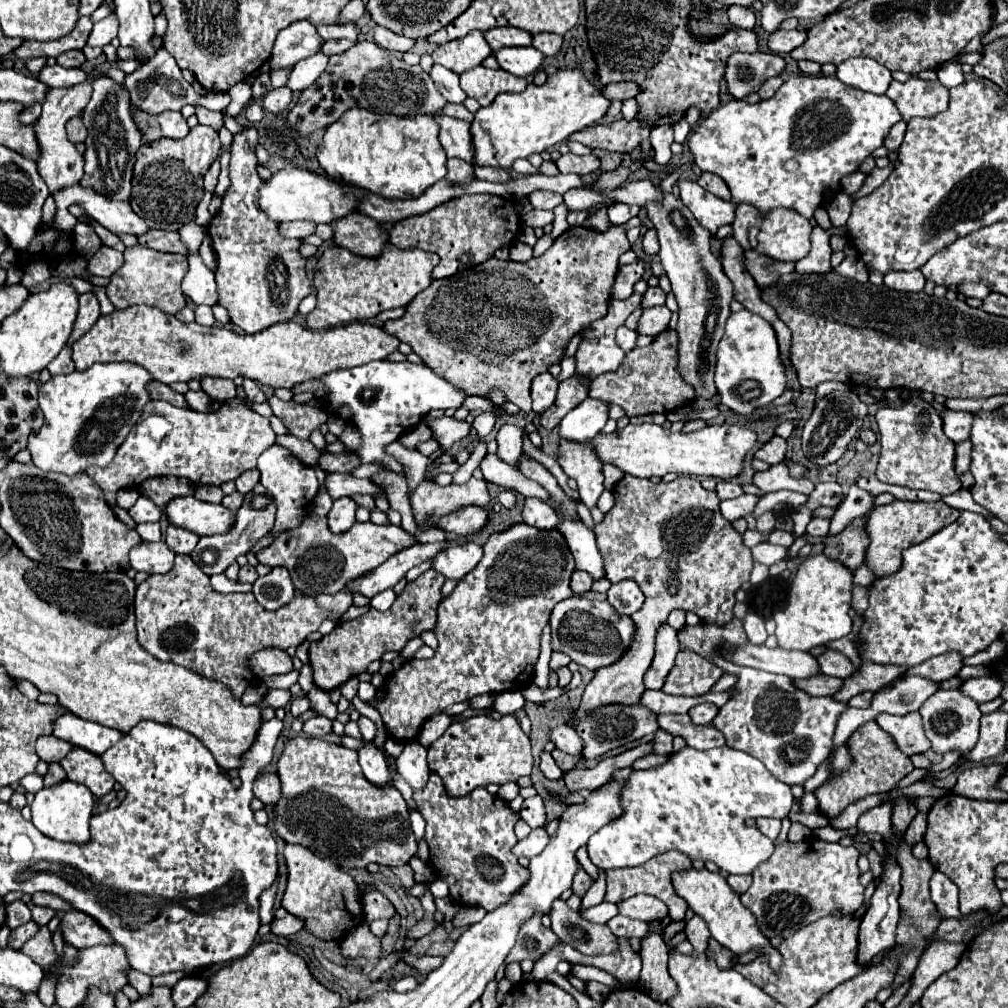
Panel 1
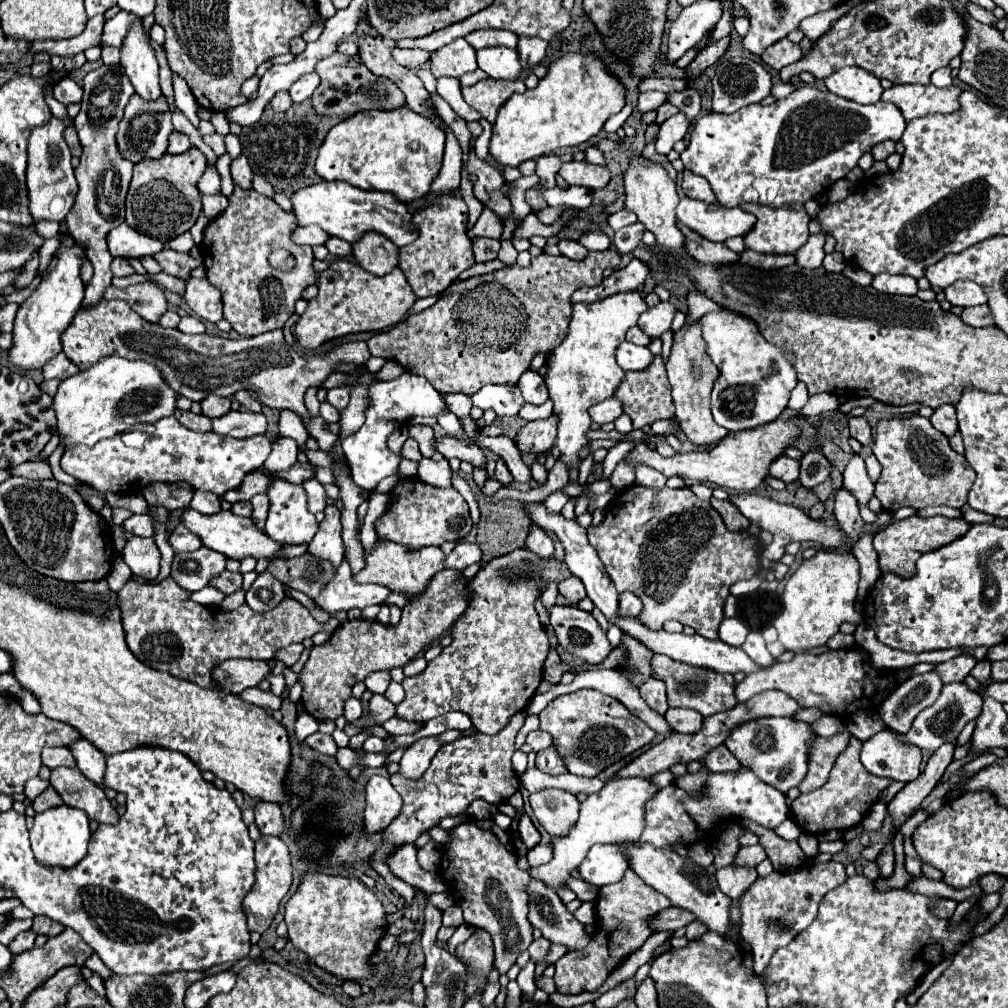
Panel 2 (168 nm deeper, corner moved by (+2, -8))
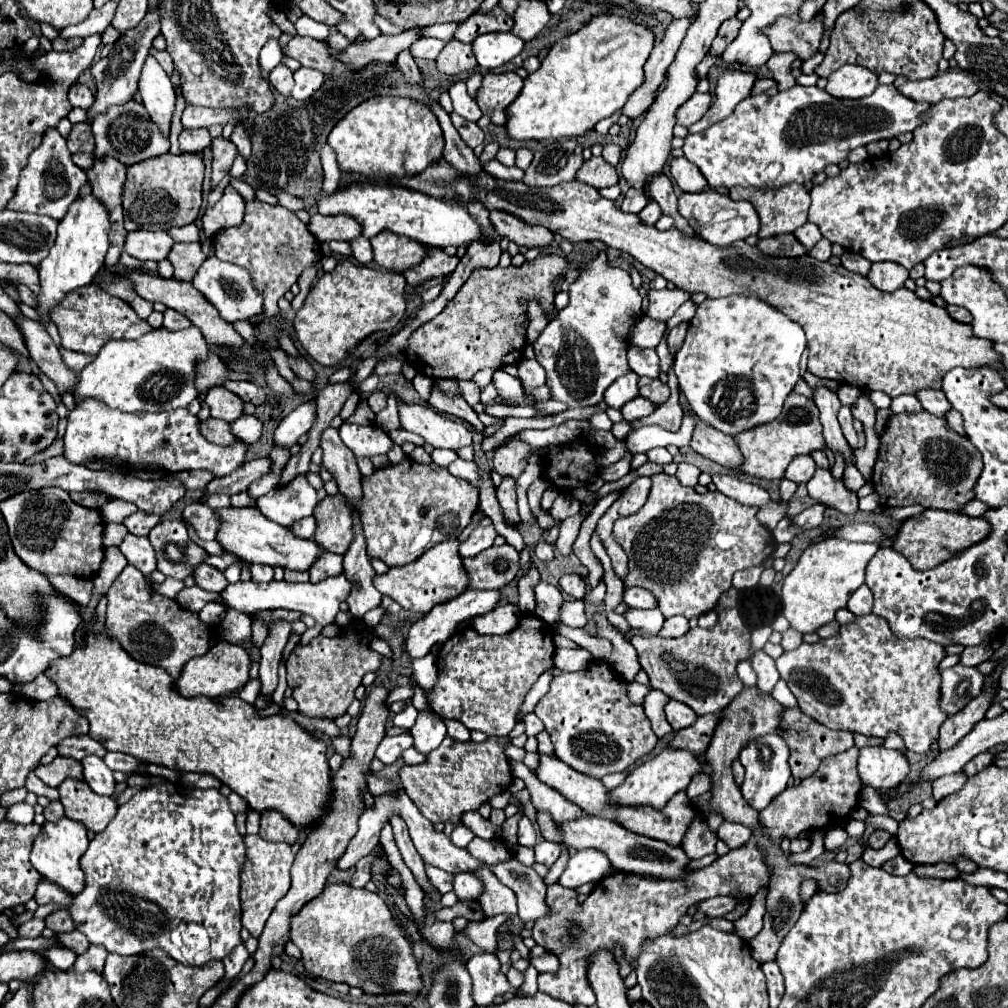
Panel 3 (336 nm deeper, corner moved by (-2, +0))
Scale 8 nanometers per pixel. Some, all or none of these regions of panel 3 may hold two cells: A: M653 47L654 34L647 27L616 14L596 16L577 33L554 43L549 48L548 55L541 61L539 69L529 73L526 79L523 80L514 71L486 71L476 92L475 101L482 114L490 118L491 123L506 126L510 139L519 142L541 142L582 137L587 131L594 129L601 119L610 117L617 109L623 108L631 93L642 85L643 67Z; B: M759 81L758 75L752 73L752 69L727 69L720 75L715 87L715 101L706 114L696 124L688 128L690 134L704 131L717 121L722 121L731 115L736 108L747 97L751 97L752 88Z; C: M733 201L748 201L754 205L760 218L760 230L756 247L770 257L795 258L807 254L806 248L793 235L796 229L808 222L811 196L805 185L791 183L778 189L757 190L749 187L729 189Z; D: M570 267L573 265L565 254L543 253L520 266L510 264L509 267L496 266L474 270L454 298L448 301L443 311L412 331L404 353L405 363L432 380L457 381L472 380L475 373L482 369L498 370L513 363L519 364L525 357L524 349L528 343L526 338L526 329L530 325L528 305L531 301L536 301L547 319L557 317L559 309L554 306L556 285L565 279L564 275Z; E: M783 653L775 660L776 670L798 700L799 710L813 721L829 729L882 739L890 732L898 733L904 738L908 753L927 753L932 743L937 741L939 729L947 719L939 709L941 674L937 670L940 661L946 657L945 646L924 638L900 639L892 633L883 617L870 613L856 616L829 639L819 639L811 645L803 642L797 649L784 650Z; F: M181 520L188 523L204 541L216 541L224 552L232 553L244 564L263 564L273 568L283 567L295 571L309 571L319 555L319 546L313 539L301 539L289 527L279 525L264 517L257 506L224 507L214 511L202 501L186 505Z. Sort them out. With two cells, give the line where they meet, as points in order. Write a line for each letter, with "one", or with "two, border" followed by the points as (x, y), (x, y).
A: two, border (523, 80), (519, 92), (504, 109), (505, 124)
B: one
C: two, border (792, 234), (778, 234), (759, 239)
D: one
E: one
F: two, border (216, 511), (219, 524), (215, 538)

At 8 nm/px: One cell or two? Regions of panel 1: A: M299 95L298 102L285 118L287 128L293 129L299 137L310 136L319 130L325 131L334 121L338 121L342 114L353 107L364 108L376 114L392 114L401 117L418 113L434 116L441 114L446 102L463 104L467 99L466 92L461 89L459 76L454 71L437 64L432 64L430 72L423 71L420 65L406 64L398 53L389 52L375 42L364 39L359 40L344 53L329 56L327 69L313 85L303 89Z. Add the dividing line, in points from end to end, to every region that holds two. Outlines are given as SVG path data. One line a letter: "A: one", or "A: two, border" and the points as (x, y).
A: two, border (429, 72), (431, 80), (446, 101)

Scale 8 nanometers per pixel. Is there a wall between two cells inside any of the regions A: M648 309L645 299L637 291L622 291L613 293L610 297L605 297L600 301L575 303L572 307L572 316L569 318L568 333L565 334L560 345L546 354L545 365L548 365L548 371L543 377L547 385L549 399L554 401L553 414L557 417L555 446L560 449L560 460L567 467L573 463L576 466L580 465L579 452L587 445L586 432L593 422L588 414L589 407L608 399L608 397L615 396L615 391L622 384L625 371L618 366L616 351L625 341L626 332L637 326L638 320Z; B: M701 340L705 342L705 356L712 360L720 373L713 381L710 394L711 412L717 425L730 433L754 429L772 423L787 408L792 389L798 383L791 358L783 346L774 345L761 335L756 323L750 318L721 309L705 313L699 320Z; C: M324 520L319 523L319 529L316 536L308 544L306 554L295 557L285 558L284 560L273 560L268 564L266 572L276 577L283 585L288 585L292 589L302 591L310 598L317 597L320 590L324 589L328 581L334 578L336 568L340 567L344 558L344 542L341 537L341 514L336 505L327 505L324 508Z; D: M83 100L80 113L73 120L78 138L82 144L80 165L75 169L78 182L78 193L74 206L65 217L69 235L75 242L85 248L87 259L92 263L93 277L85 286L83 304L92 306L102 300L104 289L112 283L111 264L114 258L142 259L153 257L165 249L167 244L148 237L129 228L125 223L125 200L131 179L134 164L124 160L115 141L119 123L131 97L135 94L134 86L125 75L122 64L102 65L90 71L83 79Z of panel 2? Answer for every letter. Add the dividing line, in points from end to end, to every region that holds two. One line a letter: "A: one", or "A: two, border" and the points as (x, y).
A: one
B: one
C: two, border (307, 553), (322, 559), (335, 568)
D: two, border (124, 223), (118, 224), (106, 237), (107, 249), (114, 257)

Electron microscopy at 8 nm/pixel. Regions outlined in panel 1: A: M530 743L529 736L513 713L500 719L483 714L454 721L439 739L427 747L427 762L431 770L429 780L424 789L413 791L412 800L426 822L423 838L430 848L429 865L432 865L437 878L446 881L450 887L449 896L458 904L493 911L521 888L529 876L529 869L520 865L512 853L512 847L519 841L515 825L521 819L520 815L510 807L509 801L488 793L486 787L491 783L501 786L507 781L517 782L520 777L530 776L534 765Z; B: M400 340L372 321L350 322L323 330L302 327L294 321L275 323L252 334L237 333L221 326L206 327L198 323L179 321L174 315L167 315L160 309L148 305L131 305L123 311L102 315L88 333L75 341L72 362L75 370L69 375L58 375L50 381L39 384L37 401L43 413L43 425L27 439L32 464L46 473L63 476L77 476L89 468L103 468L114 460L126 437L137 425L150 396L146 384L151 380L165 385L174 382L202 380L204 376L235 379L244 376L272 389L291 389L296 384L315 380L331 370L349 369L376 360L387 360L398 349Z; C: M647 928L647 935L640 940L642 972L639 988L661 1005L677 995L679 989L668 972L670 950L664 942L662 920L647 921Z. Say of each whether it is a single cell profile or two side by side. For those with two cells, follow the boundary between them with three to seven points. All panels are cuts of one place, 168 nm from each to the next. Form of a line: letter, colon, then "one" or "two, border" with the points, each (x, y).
A: two, border (431, 772), (435, 772), (445, 788), (454, 795), (463, 795), (478, 786), (485, 787)
B: two, border (75, 370), (83, 370), (96, 361), (127, 360), (139, 364), (153, 379)
C: one

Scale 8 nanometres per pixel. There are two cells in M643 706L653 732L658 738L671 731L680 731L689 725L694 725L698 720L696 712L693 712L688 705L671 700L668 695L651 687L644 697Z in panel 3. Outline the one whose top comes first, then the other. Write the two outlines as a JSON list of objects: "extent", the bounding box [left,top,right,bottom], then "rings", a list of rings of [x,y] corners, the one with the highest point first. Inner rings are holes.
[{"extent":[643,687,673,738],"rings":[[[651,687],[647,690],[647,695],[645,695],[643,700],[645,713],[651,723],[654,734],[658,738],[662,738],[664,735],[673,731],[672,726],[668,724],[664,711],[665,705],[670,700],[668,695]]]},{"extent":[664,700,698,732],"rings":[[[676,700],[668,701],[664,711],[668,724],[672,726],[672,730],[675,732],[689,727],[689,725],[694,725],[698,720],[698,716],[696,712],[693,712],[693,709]]]}]

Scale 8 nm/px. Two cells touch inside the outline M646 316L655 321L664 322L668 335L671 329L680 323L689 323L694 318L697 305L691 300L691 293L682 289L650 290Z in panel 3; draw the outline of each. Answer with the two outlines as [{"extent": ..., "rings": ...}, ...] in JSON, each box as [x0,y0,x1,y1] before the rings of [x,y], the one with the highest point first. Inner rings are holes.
[{"extent":[646,288,691,323],"rings":[[[679,288],[650,290],[648,296],[650,303],[646,316],[664,323],[676,313],[680,305],[691,299],[691,293]]]},{"extent":[664,299,697,335],"rings":[[[691,299],[685,301],[684,304],[680,305],[676,310],[676,313],[672,315],[672,317],[666,321],[666,331],[664,331],[664,335],[668,335],[671,329],[674,329],[676,325],[680,325],[680,323],[689,323],[694,318],[697,305],[693,303]]]}]

